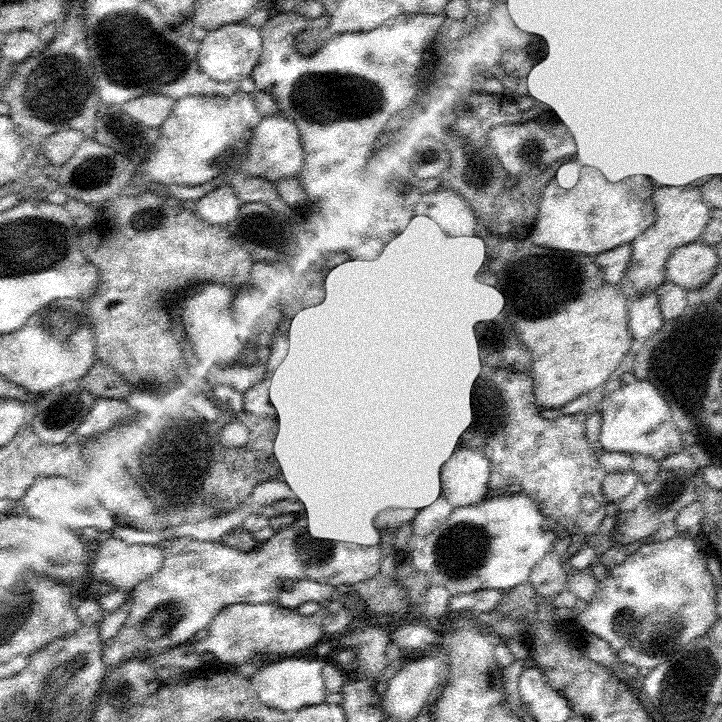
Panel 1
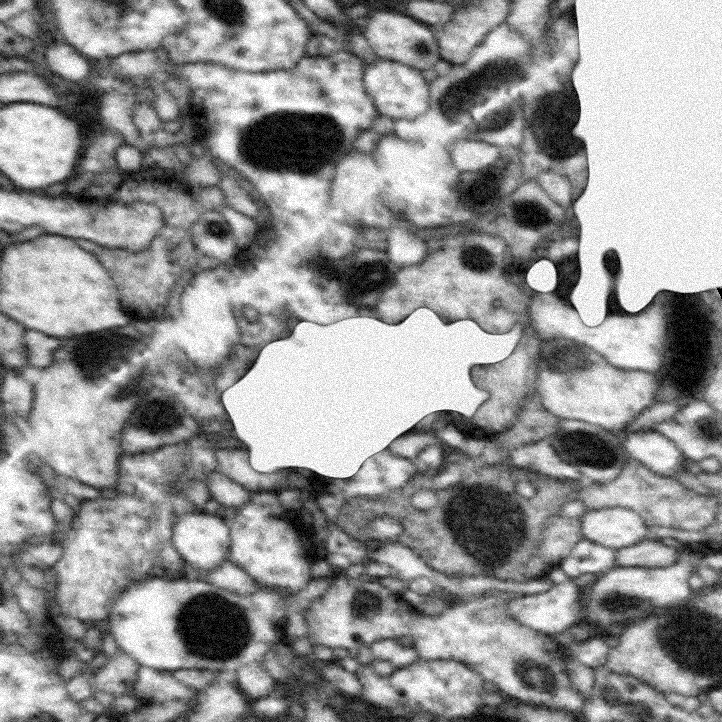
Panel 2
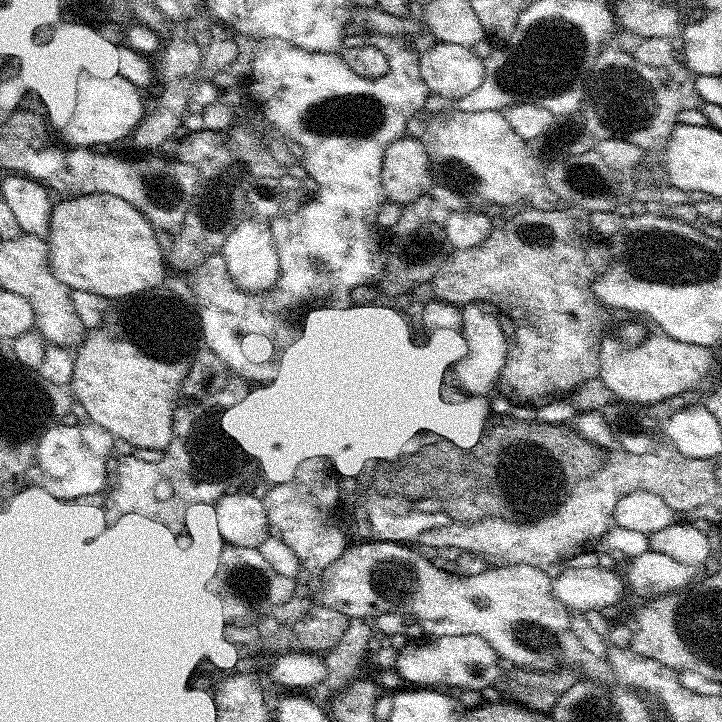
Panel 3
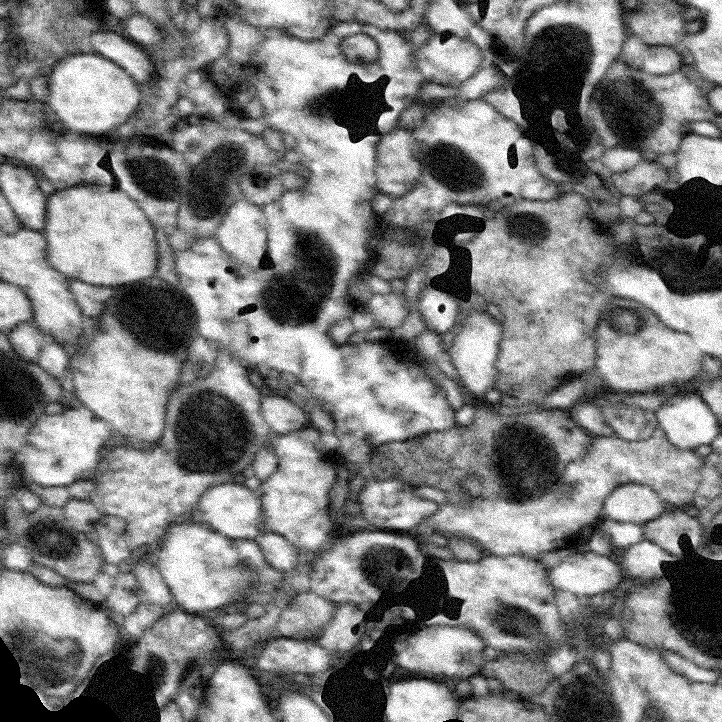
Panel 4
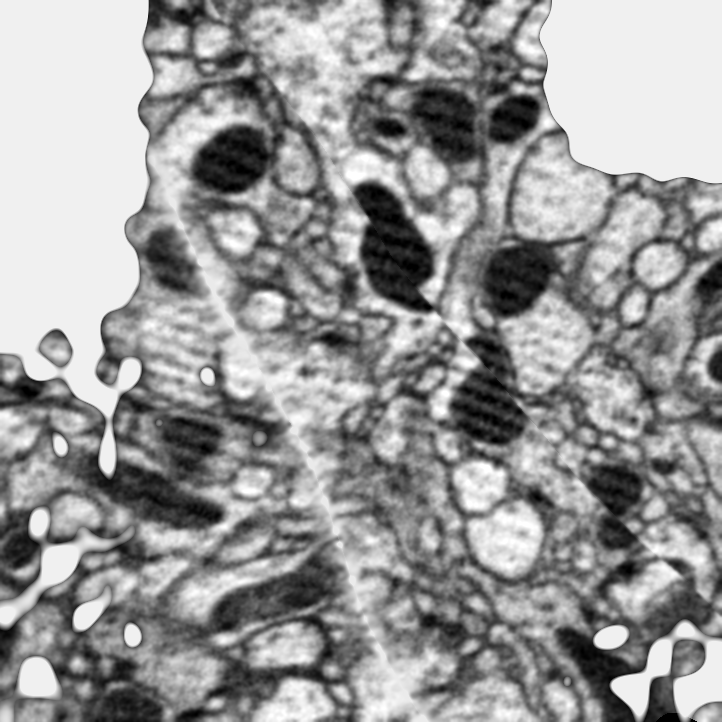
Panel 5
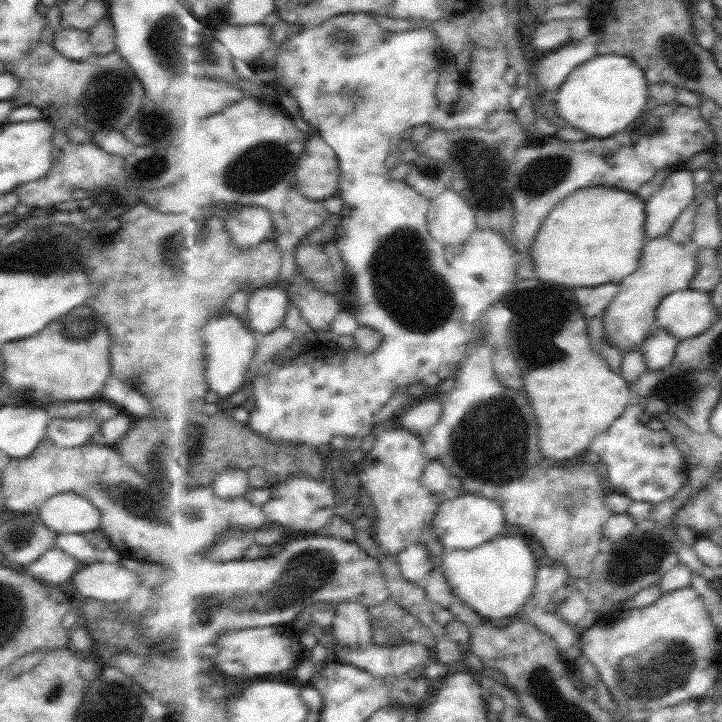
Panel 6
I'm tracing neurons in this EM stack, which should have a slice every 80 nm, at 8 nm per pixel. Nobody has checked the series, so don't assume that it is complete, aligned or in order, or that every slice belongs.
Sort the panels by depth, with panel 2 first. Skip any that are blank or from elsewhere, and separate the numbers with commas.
2, 1, 3, 4, 6, 5

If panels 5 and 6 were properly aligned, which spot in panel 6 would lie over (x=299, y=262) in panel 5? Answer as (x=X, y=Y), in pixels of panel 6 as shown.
(x=303, y=261)

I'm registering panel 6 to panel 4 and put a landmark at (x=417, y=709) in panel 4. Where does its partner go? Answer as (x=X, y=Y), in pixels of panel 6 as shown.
(x=274, y=711)

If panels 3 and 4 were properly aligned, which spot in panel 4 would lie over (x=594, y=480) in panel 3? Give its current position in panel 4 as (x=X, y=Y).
(x=587, y=469)

